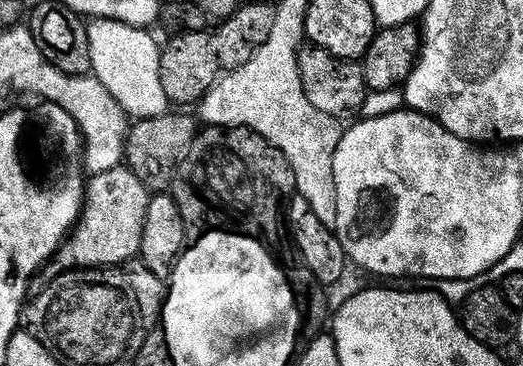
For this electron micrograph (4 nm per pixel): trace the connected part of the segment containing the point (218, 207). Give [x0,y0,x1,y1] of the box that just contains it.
[172,125,322,309]

